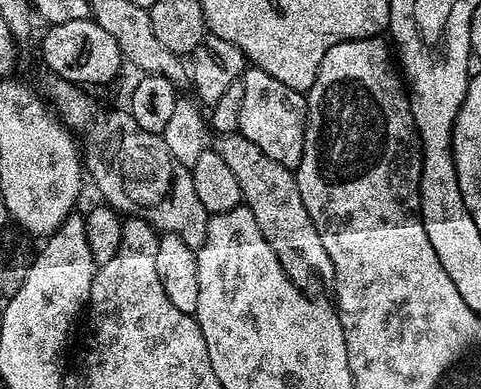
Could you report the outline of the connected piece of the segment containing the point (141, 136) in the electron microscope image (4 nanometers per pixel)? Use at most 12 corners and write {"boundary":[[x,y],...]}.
{"boundary":[[57,77],[44,95],[123,216],[202,247],[190,168],[129,110]]}

